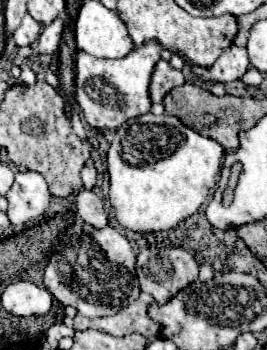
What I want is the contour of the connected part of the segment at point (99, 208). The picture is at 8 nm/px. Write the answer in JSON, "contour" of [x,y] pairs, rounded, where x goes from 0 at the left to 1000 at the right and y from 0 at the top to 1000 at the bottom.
{"contour":[[[307,540],[307,546],[285,557],[285,591],[292,591],[292,614],[307,620],[315,637],[345,643],[352,654],[397,649],[390,580],[382,580],[382,569],[375,569],[352,546]]]}

